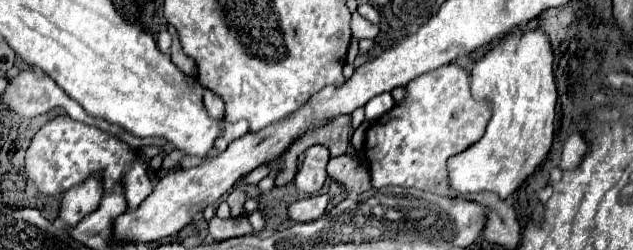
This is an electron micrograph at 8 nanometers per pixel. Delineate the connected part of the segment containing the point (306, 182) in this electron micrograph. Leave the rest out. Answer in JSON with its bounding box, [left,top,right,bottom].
[294,145,330,195]

